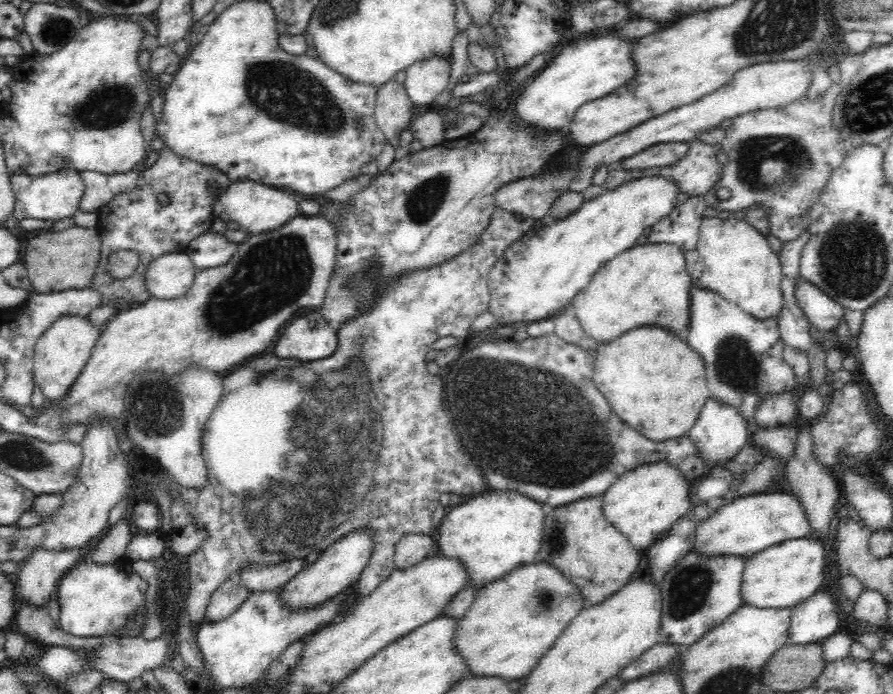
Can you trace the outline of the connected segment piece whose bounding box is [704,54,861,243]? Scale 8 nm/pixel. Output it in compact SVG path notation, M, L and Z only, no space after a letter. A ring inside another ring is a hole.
M860 54L846 56L839 64L840 83L833 82L823 96L818 99L810 99L805 95L795 102L779 108L754 110L734 117L732 126L726 130L725 142L718 146L720 151L726 152L728 158L723 166L721 177L704 196L707 207L712 207L718 211L729 211L734 214L750 209L765 210L771 234L778 237L782 243L796 240L802 232L808 229L810 208L818 202L821 190L826 186L833 170L842 164L848 151L839 128L835 128L833 124L832 112L837 97L858 73L860 65ZM719 188L730 190L732 194L730 194L728 200L718 198L716 191Z

